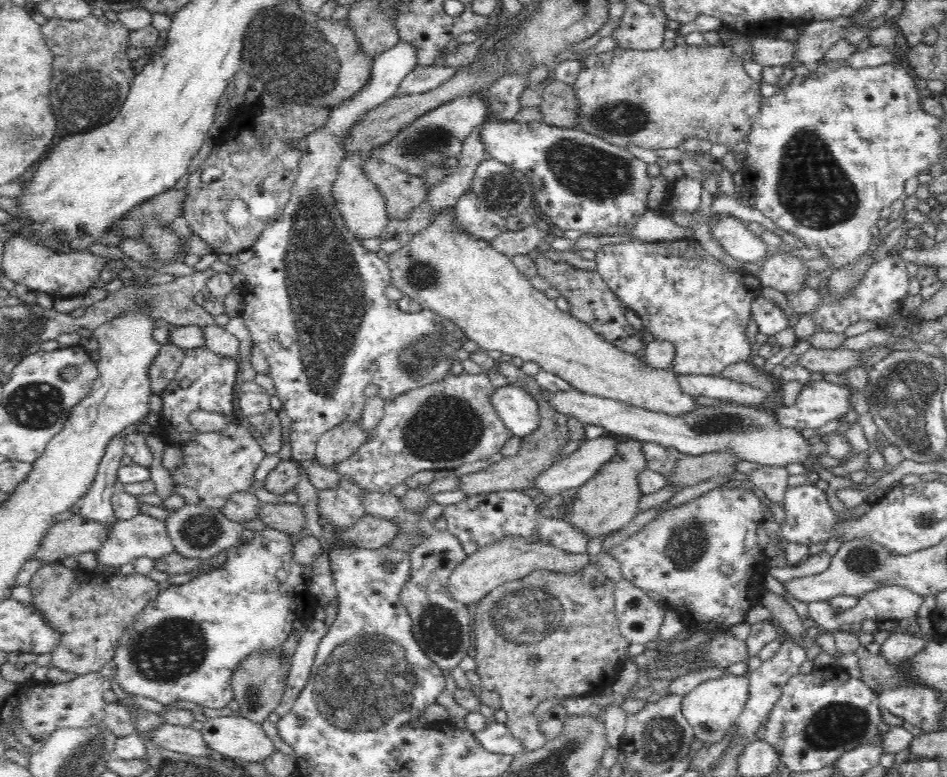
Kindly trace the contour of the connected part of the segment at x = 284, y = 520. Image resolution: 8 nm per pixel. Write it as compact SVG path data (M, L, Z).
M263 503L259 508L259 519L266 527L275 528L280 532L298 534L305 532L305 514L303 506L298 503Z

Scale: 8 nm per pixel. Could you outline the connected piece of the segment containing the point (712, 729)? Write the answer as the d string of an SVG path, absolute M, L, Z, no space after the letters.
M748 673L743 676L729 675L708 680L683 696L682 713L694 729L694 738L704 741L706 745L720 742L749 702L750 688Z

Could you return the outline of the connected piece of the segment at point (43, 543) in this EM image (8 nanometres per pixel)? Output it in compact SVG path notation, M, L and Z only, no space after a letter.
M74 514L68 520L51 524L40 541L39 549L32 557L41 560L44 565L54 564L54 562L61 563L64 558L76 557L84 552L95 553L104 544L107 536L108 530L103 524Z

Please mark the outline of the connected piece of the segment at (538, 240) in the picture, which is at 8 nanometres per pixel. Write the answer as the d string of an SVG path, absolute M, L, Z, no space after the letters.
M534 225L522 228L522 230L505 230L500 236L493 238L490 245L509 259L514 255L533 255L549 232L556 231L550 228L547 233L544 233Z

